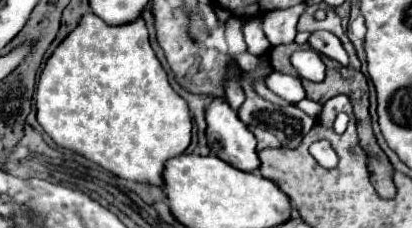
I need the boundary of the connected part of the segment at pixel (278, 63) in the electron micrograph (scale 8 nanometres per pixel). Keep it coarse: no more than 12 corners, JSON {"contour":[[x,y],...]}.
{"contour":[[296,42],[274,46],[268,54],[272,68],[298,76],[290,62]]}

